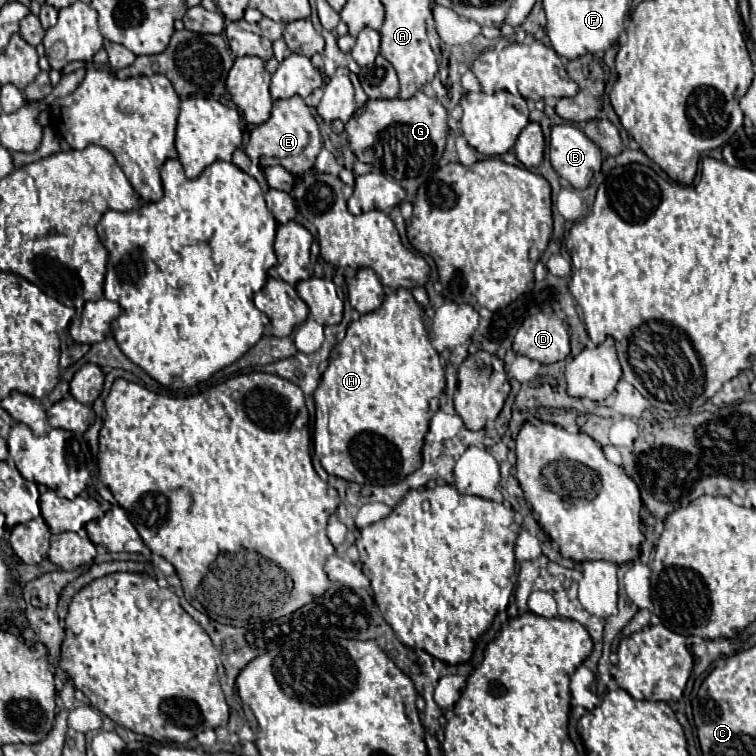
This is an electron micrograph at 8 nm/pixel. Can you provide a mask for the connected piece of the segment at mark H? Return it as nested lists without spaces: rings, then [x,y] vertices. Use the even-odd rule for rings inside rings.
[[[406,288],[388,292],[376,312],[362,314],[348,326],[344,340],[334,346],[328,368],[314,392],[316,419],[313,447],[322,468],[332,476],[358,484],[384,486],[402,482],[422,464],[422,442],[428,432],[430,416],[440,406],[444,388],[444,368],[438,352],[430,344],[422,320],[422,306]]]

